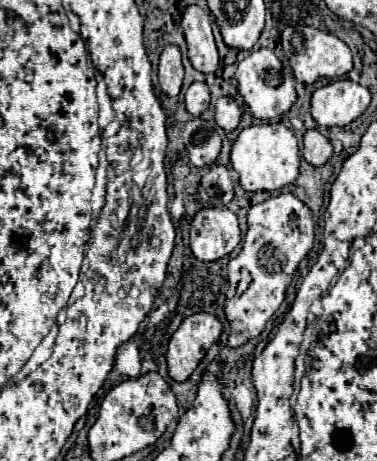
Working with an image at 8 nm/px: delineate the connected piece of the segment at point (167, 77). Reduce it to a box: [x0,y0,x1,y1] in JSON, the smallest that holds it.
[158,45,184,97]

